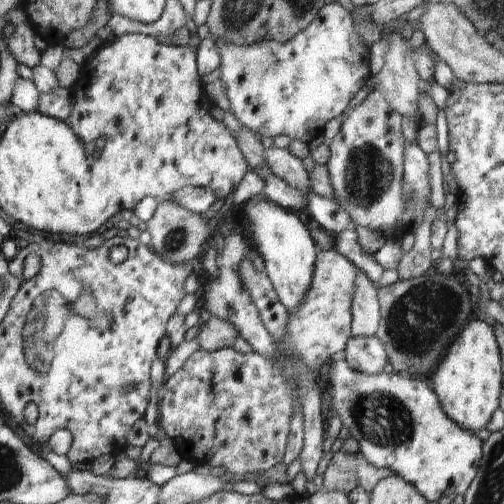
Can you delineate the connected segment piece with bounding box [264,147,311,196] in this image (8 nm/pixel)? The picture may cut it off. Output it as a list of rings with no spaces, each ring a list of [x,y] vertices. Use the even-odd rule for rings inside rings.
[[[268,148],[265,150],[265,162],[276,176],[286,184],[298,189],[303,195],[310,194],[309,174],[302,166],[299,158],[294,156],[288,148]]]

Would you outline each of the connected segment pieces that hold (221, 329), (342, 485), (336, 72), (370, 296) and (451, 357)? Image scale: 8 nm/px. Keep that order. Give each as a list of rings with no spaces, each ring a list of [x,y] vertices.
[[[205,316],[201,322],[200,333],[197,335],[199,349],[215,351],[222,347],[232,347],[238,331],[227,320]]]
[[[348,438],[342,443],[338,452],[334,453],[323,474],[323,486],[328,491],[349,493],[356,487],[371,493],[376,484],[387,476],[392,476],[391,469],[376,468],[365,458],[356,439]]]
[[[335,1],[322,6],[318,18],[284,44],[275,40],[261,40],[248,46],[236,46],[214,40],[220,58],[220,81],[226,89],[231,111],[238,122],[260,138],[273,139],[284,135],[291,142],[300,140],[305,144],[317,138],[322,139],[326,124],[348,109],[351,99],[372,76],[370,48],[354,28],[354,15]]]
[[[359,268],[355,276],[355,289],[351,304],[351,334],[356,338],[375,336],[380,324],[380,304],[378,303],[378,286],[363,274]]]
[[[472,317],[458,338],[447,348],[442,362],[433,370],[432,386],[444,412],[475,435],[486,428],[500,406],[502,360],[493,328],[483,318]]]

